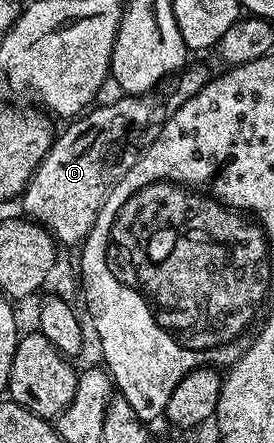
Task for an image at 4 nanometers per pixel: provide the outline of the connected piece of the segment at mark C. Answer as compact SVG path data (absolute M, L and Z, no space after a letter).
M189 66L176 78L158 84L154 91L143 96L122 95L122 100L105 104L102 108L94 107L74 119L70 123L73 125L54 139L49 153L34 170L29 185L21 193L19 205L25 211L22 213L42 224L58 245L80 245L95 226L95 218L111 189L120 182L123 174L127 174L127 170L131 170L131 166L135 166L151 142L159 138L171 114L175 114L187 98L195 98L210 79L211 72L207 69Z

